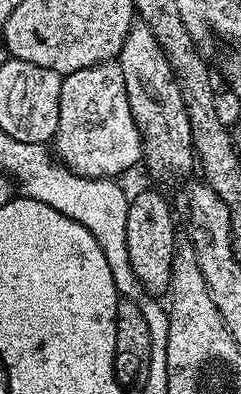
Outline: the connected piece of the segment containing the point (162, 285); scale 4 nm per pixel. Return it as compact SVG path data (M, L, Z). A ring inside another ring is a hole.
M139 192L130 197L125 218L125 238L129 242L129 262L133 262L133 270L137 278L152 294L166 293L171 286L171 267L175 257L177 239L175 240L175 216L171 213L171 204L159 192Z

